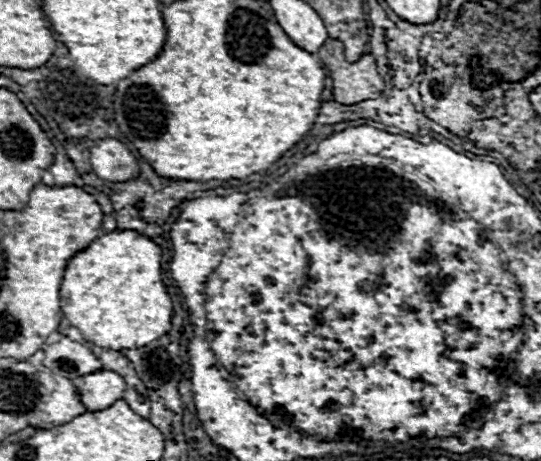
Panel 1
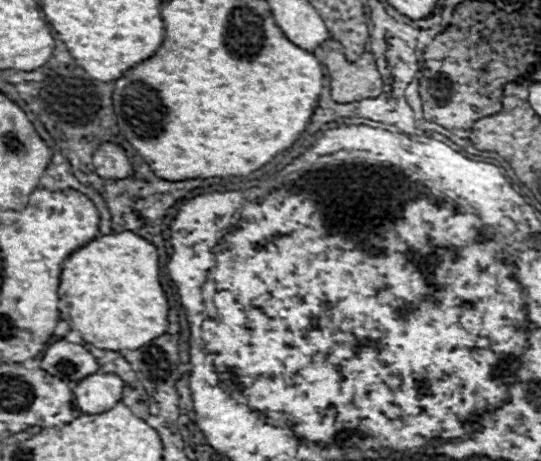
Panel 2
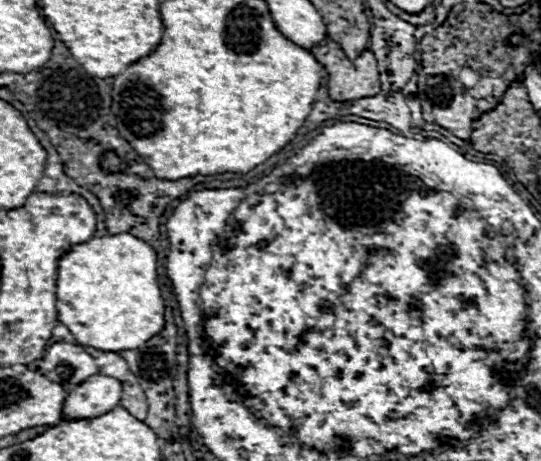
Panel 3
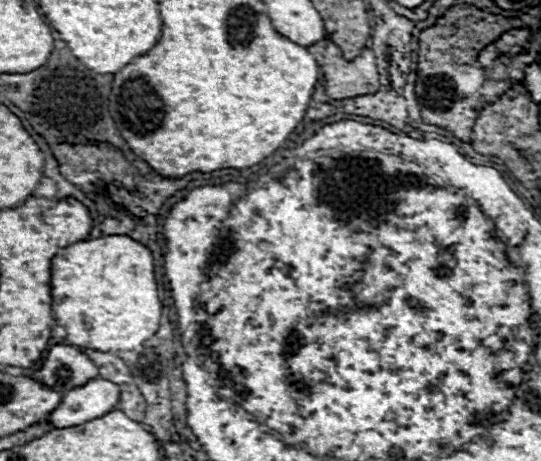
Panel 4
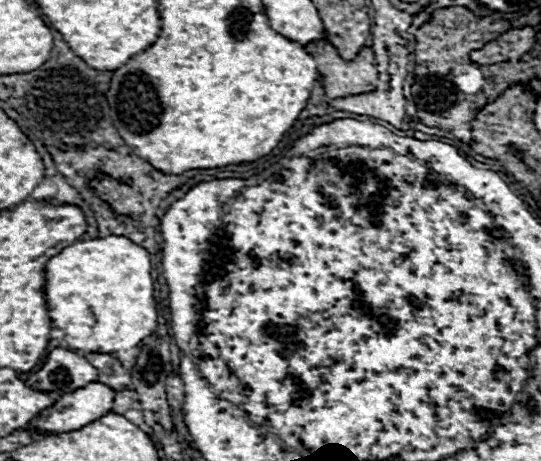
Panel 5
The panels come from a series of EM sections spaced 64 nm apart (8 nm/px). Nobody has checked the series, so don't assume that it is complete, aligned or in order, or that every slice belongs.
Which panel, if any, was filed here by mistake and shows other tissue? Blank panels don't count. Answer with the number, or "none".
none

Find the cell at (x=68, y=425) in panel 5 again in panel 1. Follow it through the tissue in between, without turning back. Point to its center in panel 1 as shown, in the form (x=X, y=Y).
(x=100, y=391)

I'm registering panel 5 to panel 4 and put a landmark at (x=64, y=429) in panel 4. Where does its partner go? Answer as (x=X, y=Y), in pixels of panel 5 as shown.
(x=64, y=429)

